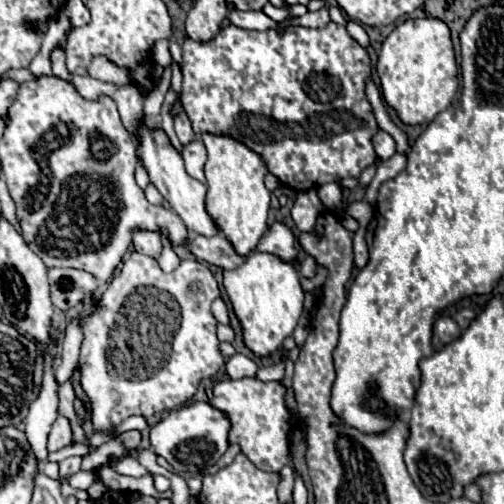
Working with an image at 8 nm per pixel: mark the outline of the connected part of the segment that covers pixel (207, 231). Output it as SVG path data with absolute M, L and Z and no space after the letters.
M141 126L139 140L141 140L141 146L137 148L137 156L143 160L143 164L145 164L147 172L149 172L151 182L157 186L157 190L169 202L169 206L179 214L179 218L185 222L187 230L195 232L195 234L201 234L201 236L215 236L215 234L219 234L219 226L215 224L215 220L205 210L207 186L203 182L191 178L185 172L183 158L169 144L167 134L163 130L147 130L145 126Z

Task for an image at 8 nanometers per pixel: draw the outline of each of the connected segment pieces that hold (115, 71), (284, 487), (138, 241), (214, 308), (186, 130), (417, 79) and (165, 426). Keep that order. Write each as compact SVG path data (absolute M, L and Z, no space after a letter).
M93 58L91 66L89 66L89 76L91 78L97 78L97 80L103 80L103 82L113 82L117 86L125 86L131 82L127 70L107 62L107 58Z
M285 466L281 472L279 472L279 488L277 488L277 496L281 502L289 502L291 500L291 490L293 490L293 470L289 466Z
M135 232L133 234L133 248L137 250L137 252L141 252L141 254L147 254L147 256L151 256L151 258L159 258L159 254L161 254L161 248L163 248L163 244L161 244L161 238L159 238L159 234L155 234L155 232Z
M217 298L213 304L211 304L211 314L215 316L215 320L219 324L229 324L229 314L227 314L227 306L221 298Z
M181 112L181 114L175 118L175 132L177 132L177 136L179 136L179 140L181 140L183 146L189 144L191 140L195 140L195 132L193 132L191 122L189 122L189 118L185 116L185 112Z
M439 18L405 20L385 38L379 52L377 74L381 78L383 96L405 124L423 124L443 112L459 88L459 70L451 42L449 26Z
M193 402L189 406L183 406L179 410L169 412L167 418L159 420L149 430L151 446L155 448L155 454L163 456L175 472L189 472L189 474L205 474L207 468L211 468L227 450L227 430L229 420L223 412L215 410L207 402Z

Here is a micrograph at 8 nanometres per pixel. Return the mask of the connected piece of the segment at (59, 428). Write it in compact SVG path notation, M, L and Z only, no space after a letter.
M59 416L49 432L49 452L57 452L65 446L71 446L73 442L73 432L71 432L71 424L65 416Z

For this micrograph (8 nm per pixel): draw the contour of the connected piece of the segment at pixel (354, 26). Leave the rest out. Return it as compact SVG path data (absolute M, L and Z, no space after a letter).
M349 20L347 22L347 30L349 30L349 34L361 44L361 46L365 46L365 48L369 48L369 36L365 34L365 30L361 28L361 24L357 24L357 22L353 22L353 20Z

